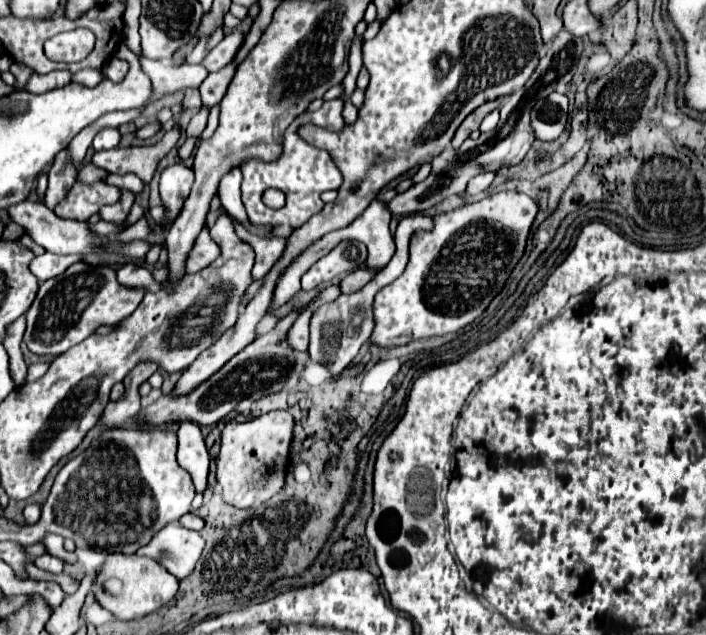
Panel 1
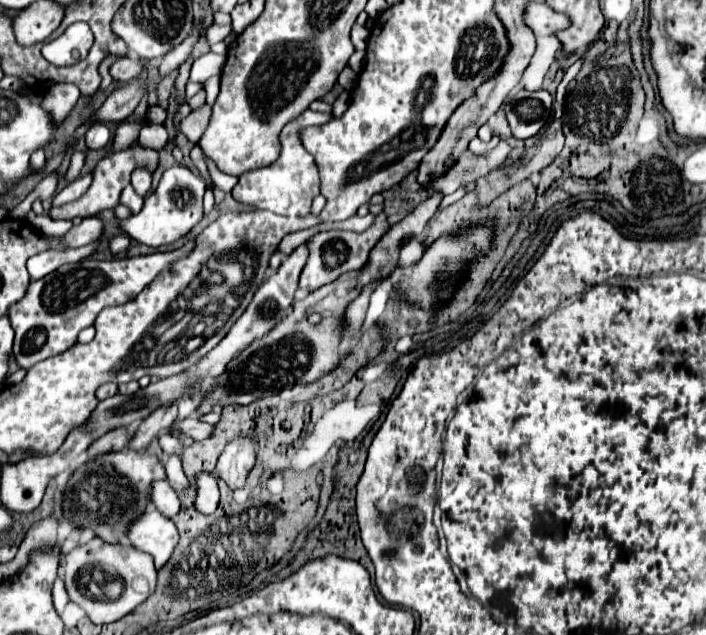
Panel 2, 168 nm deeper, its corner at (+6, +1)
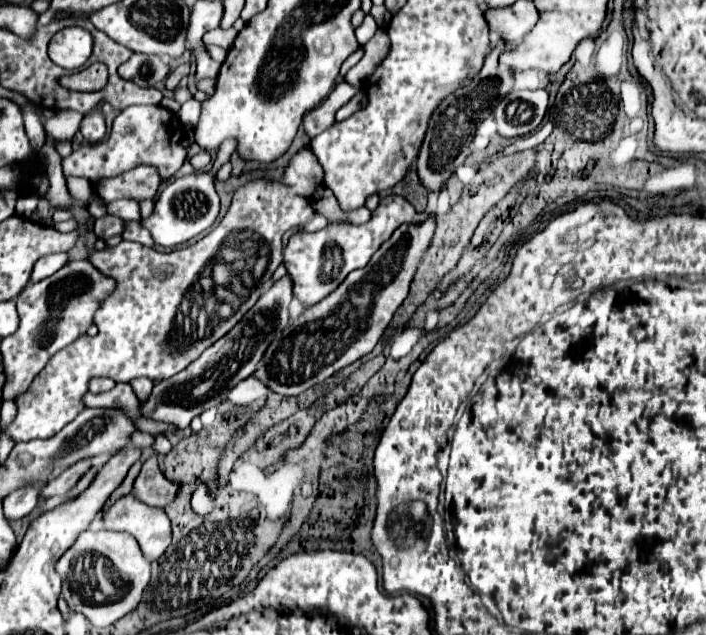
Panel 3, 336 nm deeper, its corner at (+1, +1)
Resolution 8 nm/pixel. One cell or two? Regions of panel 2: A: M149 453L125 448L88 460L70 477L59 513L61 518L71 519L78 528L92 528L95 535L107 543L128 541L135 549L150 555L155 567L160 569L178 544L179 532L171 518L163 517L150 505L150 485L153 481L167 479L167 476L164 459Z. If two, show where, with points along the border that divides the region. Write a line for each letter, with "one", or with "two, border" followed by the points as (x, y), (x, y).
A: two, border (150, 505), (127, 528), (125, 532), (126, 540)

